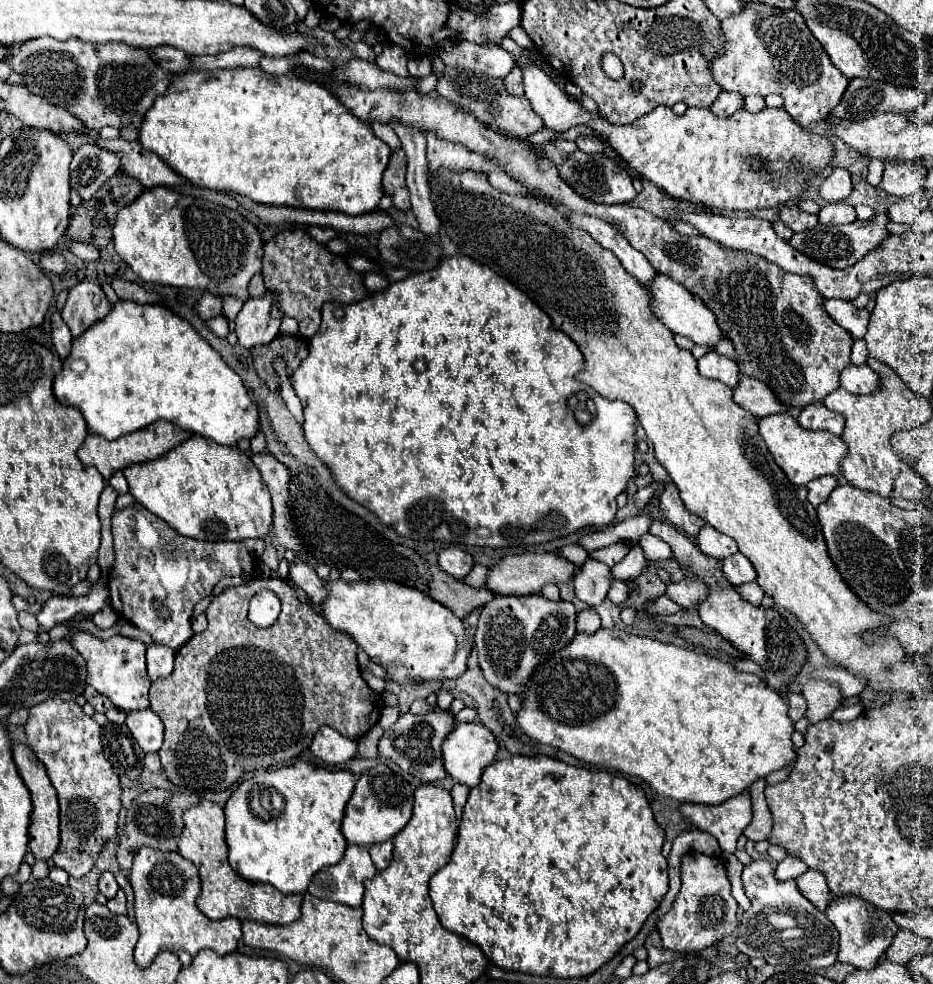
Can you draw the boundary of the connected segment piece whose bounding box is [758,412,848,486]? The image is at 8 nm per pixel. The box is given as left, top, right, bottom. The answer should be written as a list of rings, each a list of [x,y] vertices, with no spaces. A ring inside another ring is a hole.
[[[786,412],[762,418],[758,422],[758,428],[760,428],[760,436],[766,442],[770,454],[774,456],[774,462],[788,474],[790,482],[806,486],[810,480],[826,476],[826,474],[840,476],[840,462],[848,450],[840,436],[836,436],[832,432],[822,432],[822,430],[818,430],[818,432],[804,430],[796,422],[796,418]]]

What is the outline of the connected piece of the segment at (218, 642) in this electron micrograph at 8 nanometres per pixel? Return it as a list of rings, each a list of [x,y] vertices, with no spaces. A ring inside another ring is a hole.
[[[262,578],[230,586],[212,600],[206,618],[208,628],[178,648],[172,674],[158,678],[150,688],[150,708],[162,718],[166,728],[158,754],[172,784],[198,794],[226,790],[246,774],[296,758],[310,746],[314,732],[324,724],[354,740],[378,722],[384,702],[360,676],[356,642],[332,630],[318,612],[298,600],[296,592],[284,580]],[[264,588],[278,594],[282,612],[272,626],[256,628],[248,620],[248,602],[252,594]]]

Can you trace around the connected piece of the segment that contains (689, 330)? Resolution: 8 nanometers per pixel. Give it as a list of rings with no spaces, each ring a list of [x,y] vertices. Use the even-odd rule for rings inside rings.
[[[658,274],[656,280],[650,284],[650,290],[652,290],[652,310],[654,314],[672,330],[672,332],[678,332],[678,334],[684,334],[688,338],[692,338],[696,344],[702,344],[702,346],[708,346],[710,350],[716,348],[716,344],[724,338],[722,330],[718,328],[716,324],[716,318],[712,314],[712,310],[706,308],[706,304],[690,294],[682,284],[674,282],[672,278],[664,276],[664,274]]]

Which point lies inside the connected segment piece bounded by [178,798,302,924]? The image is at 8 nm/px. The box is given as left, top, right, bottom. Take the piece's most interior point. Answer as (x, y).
(224, 893)

